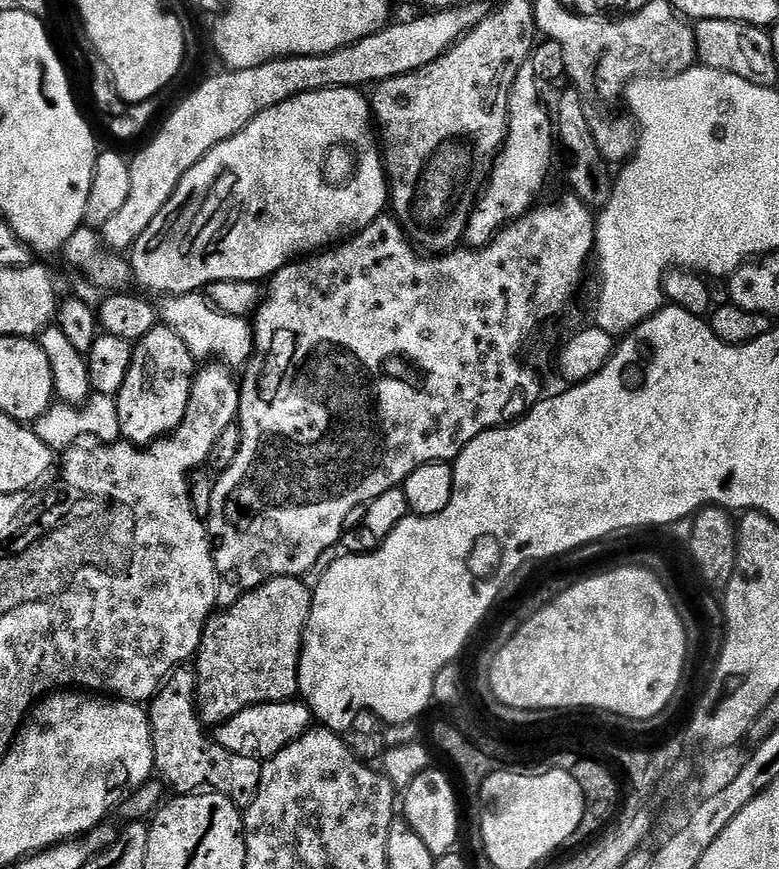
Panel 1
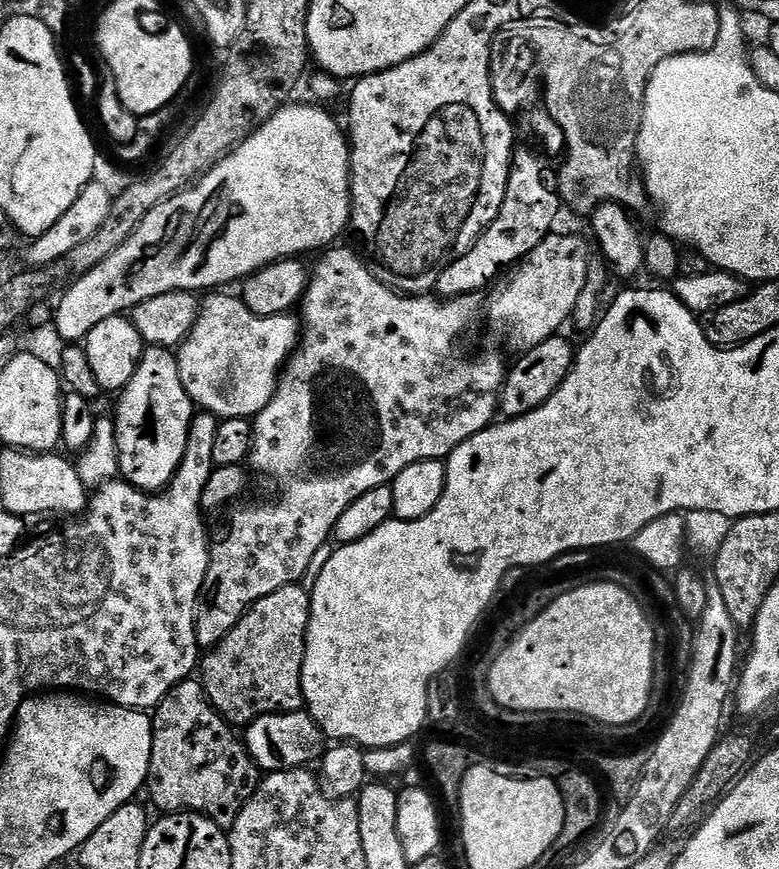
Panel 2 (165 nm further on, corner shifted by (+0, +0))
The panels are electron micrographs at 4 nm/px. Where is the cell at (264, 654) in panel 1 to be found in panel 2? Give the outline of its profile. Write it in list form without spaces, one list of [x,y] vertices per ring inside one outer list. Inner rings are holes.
[[[299,583],[282,586],[282,590],[252,605],[248,613],[234,626],[234,630],[230,630],[230,634],[226,634],[226,638],[222,638],[222,642],[218,642],[216,647],[203,657],[204,693],[208,695],[208,701],[213,708],[229,724],[247,726],[254,723],[259,716],[269,716],[275,712],[299,712],[305,707],[302,666],[311,613],[312,597]]]

